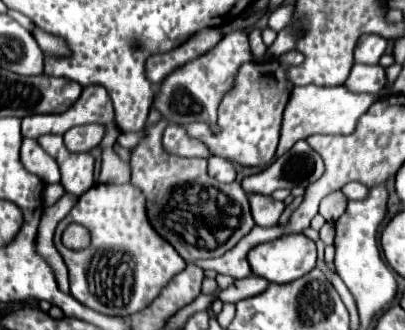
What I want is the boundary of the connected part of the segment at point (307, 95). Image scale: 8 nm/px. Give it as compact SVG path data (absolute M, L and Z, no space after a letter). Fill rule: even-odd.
M295 86L289 102L285 106L285 112L283 112L283 122L281 122L281 132L279 132L281 136L279 136L279 146L277 146L275 157L278 158L283 152L287 152L295 142L305 140L313 134L351 134L355 130L359 116L365 114L367 108L379 98L381 98L381 94L379 96L375 96L375 94L353 94L353 92L345 90L343 86L333 86L333 88L331 86L329 88L325 88L325 86Z

